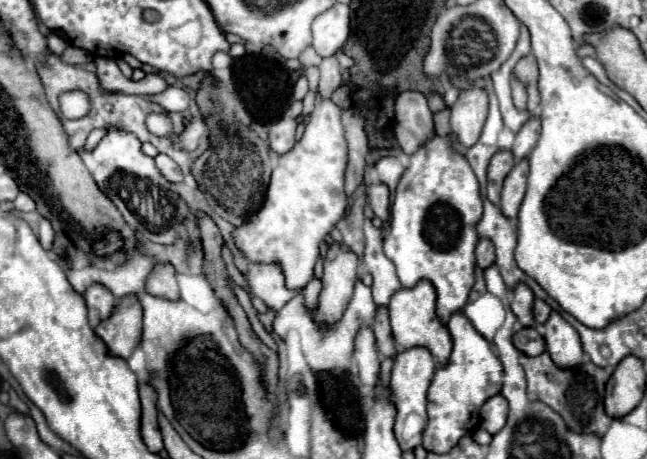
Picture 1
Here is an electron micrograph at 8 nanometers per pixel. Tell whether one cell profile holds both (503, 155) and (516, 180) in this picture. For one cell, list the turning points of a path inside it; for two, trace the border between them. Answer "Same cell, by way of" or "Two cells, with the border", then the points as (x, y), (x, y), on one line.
Two cells, with the border (499, 205), (504, 180), (512, 171), (517, 161)

